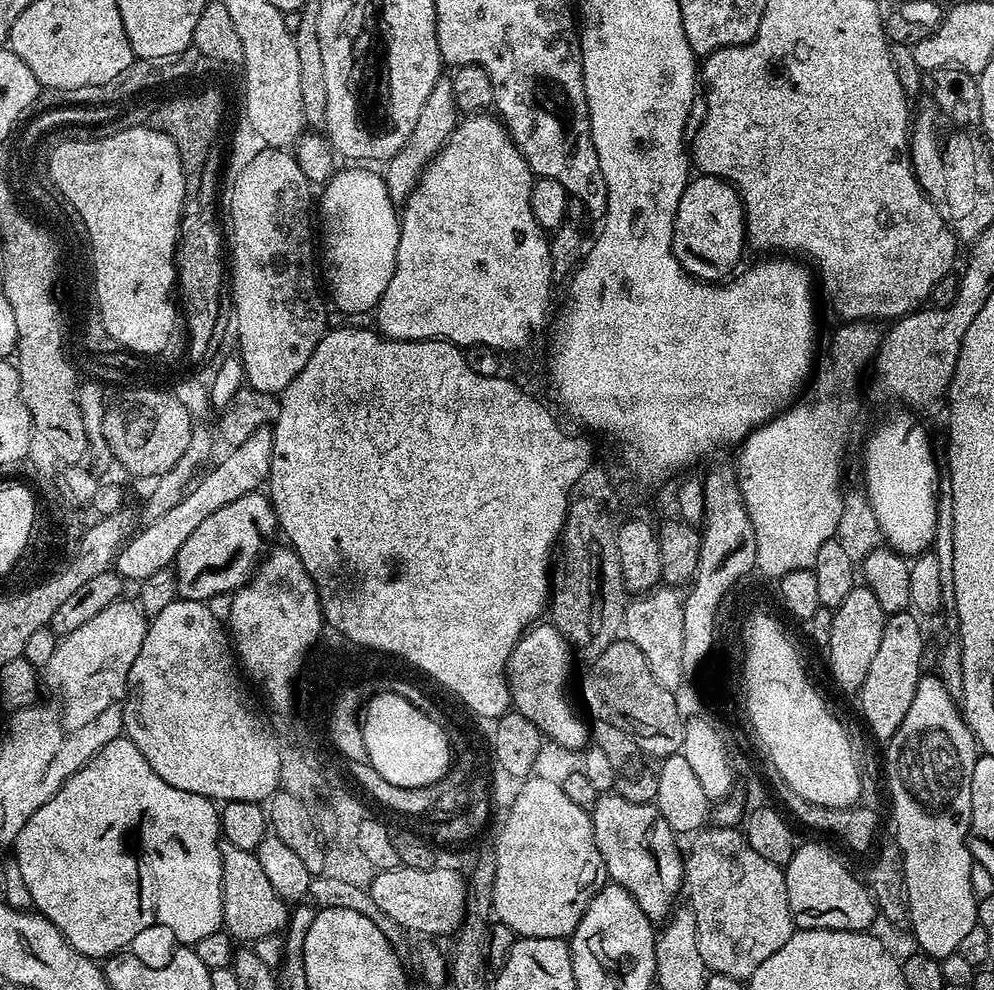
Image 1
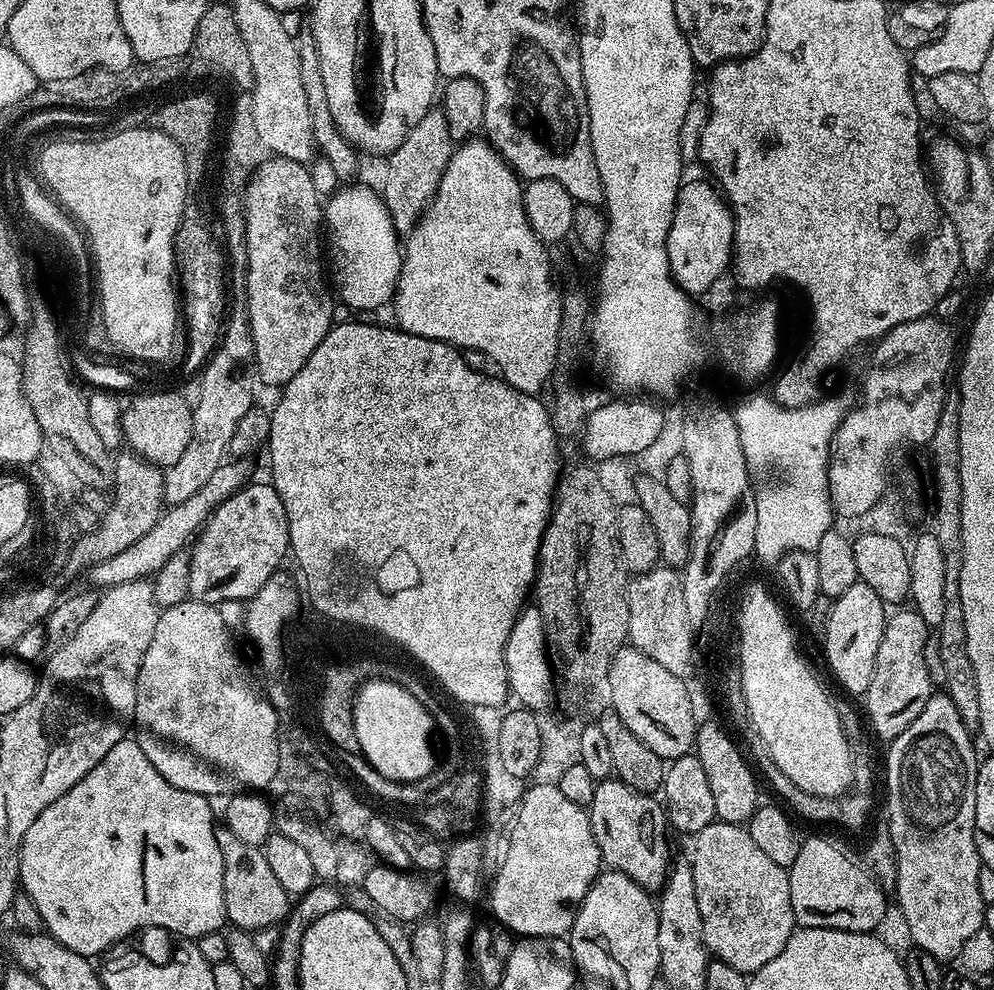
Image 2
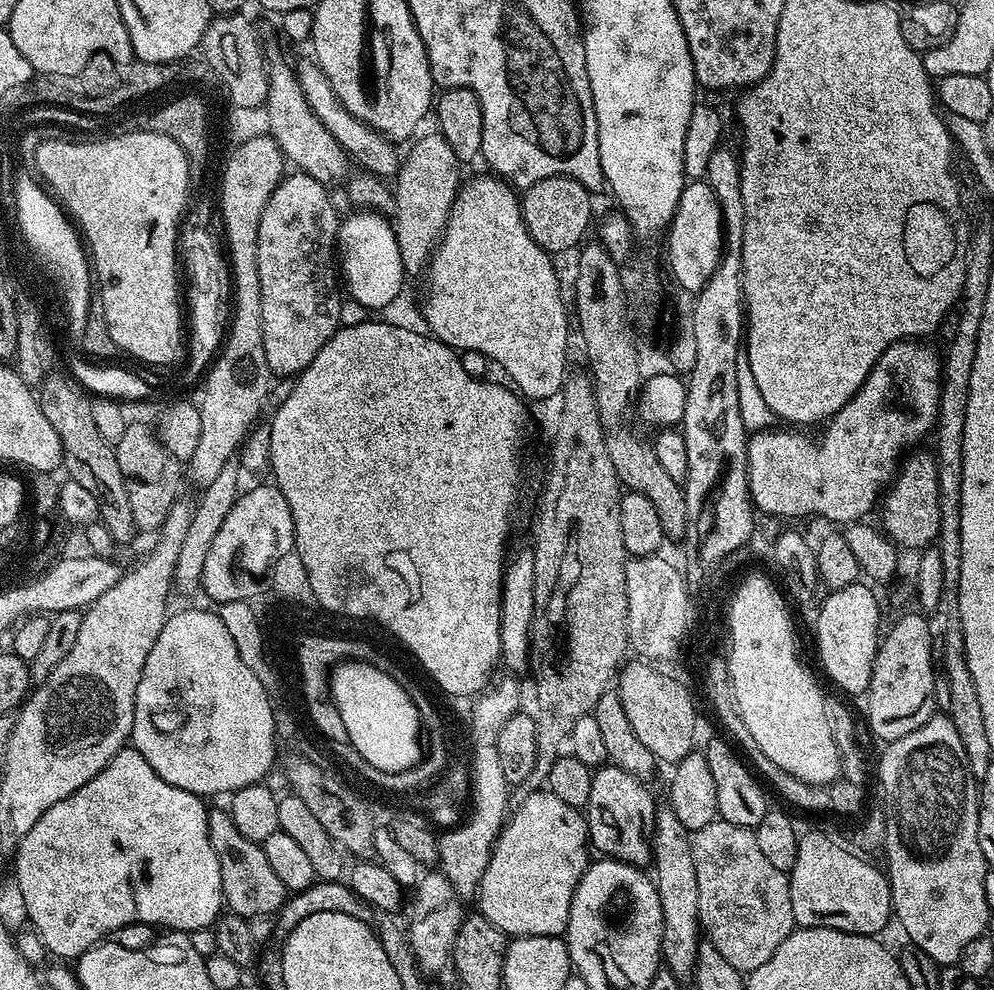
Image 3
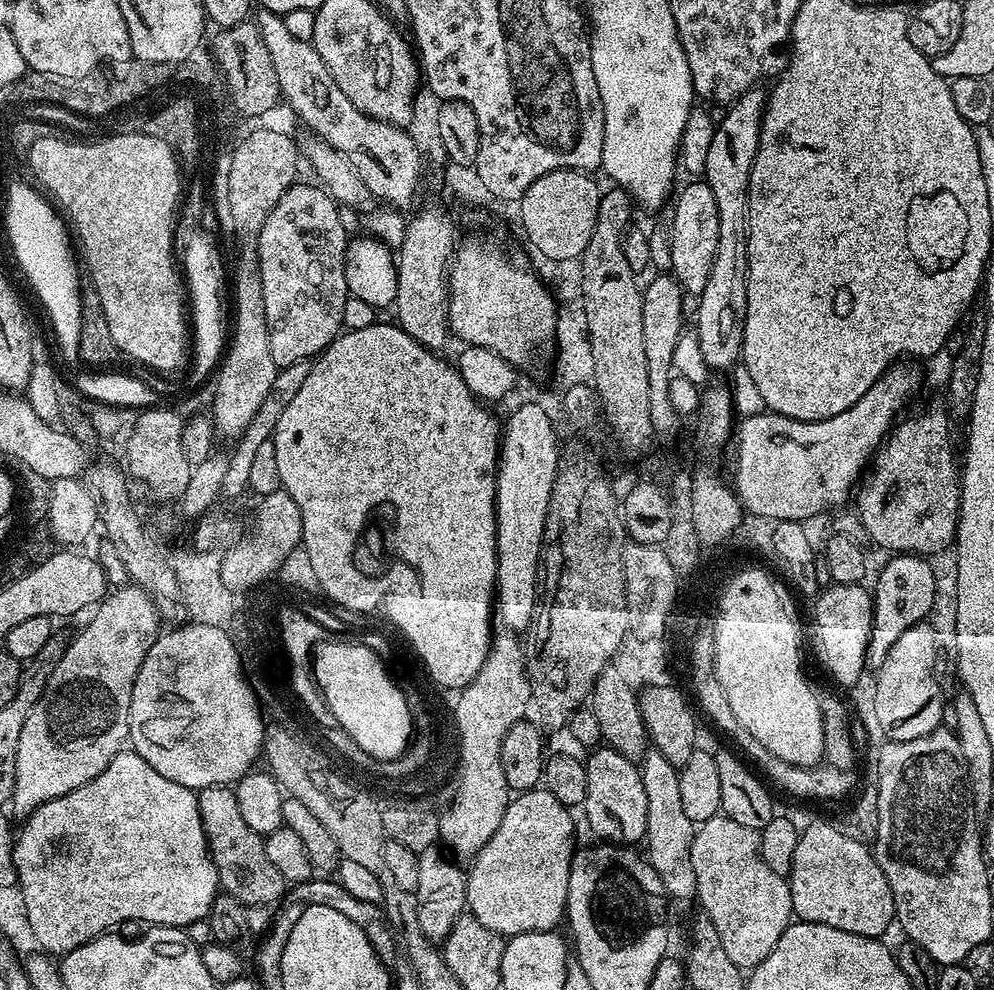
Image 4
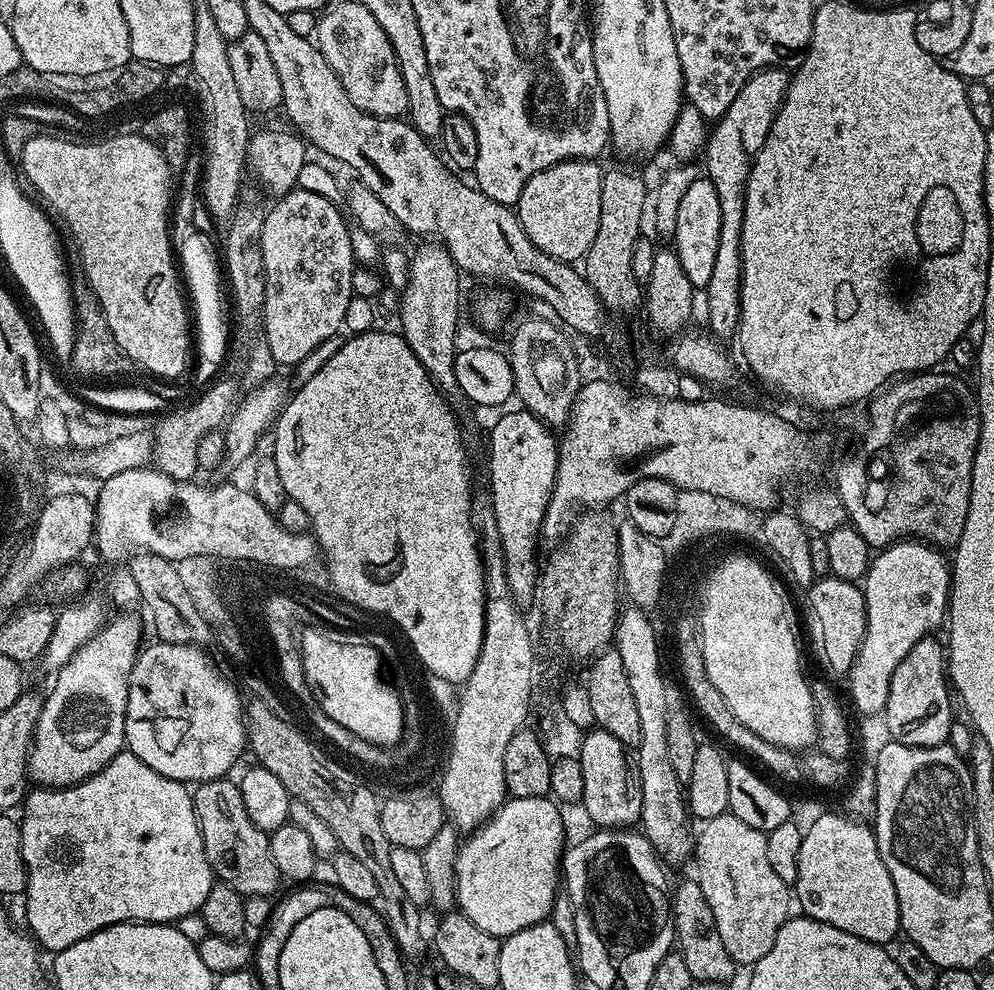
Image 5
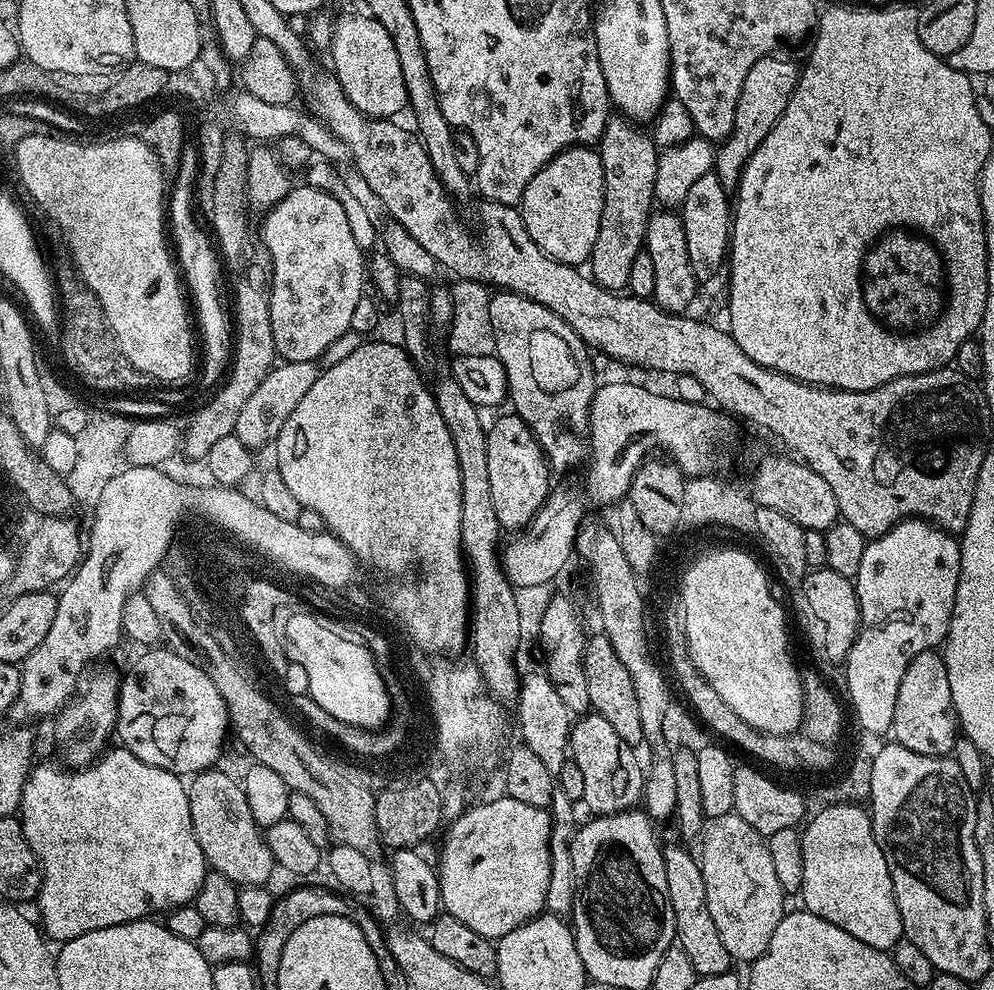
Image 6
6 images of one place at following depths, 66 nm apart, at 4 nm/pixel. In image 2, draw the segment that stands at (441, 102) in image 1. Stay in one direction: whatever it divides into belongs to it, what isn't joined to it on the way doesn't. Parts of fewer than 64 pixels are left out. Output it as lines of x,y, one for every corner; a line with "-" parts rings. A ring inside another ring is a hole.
429,110
422,122
410,130
402,146
388,153
388,173
384,176
382,195
397,233
408,234
420,223
420,217
428,209
428,203
436,197
440,179
444,176
453,151
454,141
450,126
446,126
443,111

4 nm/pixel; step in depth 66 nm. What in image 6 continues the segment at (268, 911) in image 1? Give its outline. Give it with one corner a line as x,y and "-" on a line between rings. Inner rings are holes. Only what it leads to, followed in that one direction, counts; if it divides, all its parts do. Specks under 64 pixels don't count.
209,770
195,773
187,781
190,802
190,822
198,846
202,846
204,863
211,871
226,874
230,882
244,888
259,888
267,885
272,871
278,865
270,854
270,846
264,841
264,832
254,822
250,805
246,803
243,783
224,772

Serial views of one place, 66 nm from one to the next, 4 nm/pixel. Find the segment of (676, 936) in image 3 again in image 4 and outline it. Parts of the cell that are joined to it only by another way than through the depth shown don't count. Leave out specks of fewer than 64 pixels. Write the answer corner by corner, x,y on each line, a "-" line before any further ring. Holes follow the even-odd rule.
649,750
639,761
642,790
646,790
646,834
643,843
648,844
646,858
650,866
662,878
664,895
671,901
673,909
686,910
697,899
696,879
694,878
694,834
697,825
684,813
681,801
678,769
666,759
666,754

